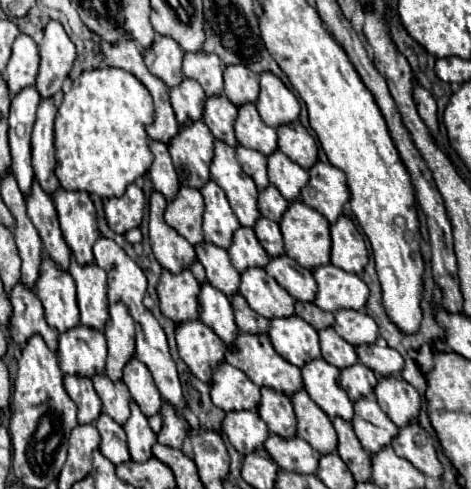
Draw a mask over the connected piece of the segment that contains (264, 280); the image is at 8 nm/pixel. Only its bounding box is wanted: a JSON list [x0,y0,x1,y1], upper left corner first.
[240,268,294,320]

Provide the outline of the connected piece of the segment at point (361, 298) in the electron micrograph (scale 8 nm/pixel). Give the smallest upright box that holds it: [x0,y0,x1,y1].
[314,264,368,312]

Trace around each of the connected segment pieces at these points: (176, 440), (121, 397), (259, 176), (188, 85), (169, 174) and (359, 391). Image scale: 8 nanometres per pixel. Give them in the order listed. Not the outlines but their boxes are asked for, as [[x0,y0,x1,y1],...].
[[158,402,186,448],[94,374,130,424],[236,146,270,192],[170,78,206,128],[150,142,180,202],[340,364,378,402]]

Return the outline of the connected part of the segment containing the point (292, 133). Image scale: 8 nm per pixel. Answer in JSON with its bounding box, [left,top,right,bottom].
[278,122,318,170]

